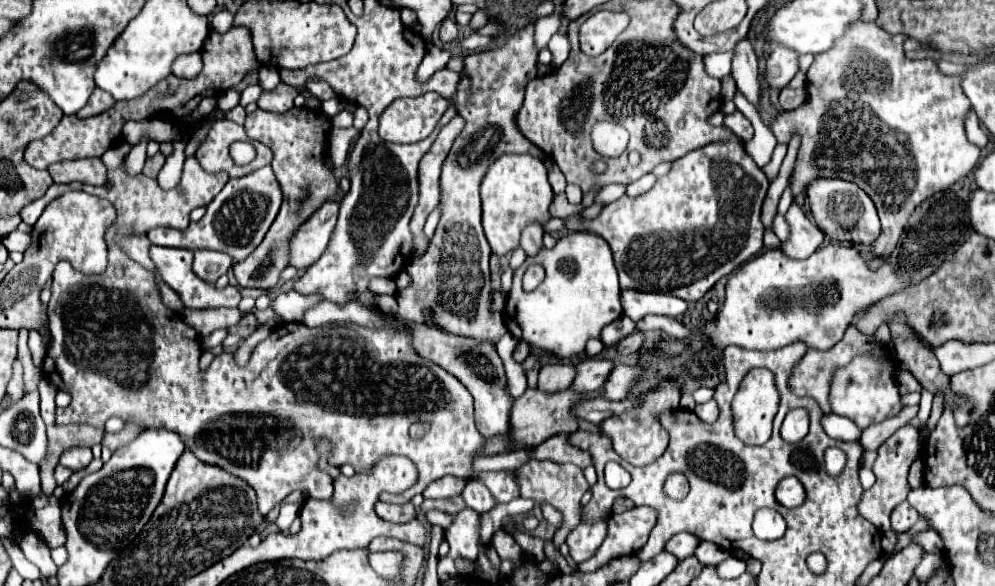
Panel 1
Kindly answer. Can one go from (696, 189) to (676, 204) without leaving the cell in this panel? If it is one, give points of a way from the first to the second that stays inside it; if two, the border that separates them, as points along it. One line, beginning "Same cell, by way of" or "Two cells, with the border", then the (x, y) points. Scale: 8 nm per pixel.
Same cell, by way of (676, 201)

